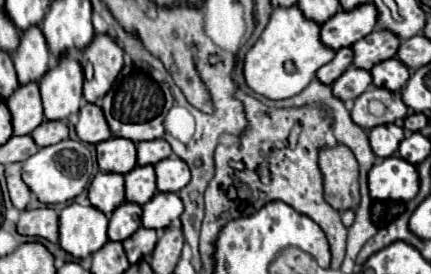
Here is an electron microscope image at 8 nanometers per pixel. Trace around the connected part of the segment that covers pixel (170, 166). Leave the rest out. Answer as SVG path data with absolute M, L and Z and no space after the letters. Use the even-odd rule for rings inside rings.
M176 156L160 160L158 164L154 164L154 168L156 168L156 186L160 192L178 192L190 182L188 164Z

